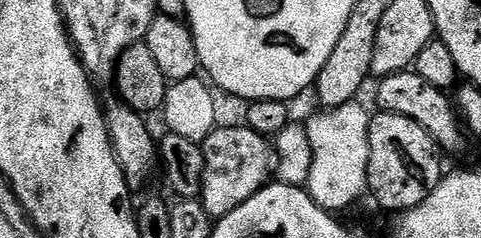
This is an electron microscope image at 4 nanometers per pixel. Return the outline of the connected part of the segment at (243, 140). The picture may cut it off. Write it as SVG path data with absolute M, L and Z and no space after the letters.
M246 127L215 128L200 142L204 155L204 177L200 202L211 219L236 211L240 203L252 199L272 177L272 149L267 138Z

